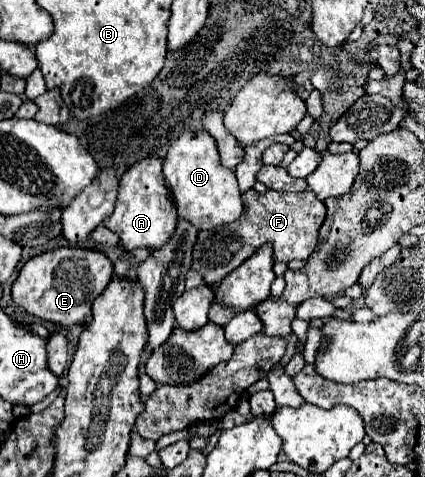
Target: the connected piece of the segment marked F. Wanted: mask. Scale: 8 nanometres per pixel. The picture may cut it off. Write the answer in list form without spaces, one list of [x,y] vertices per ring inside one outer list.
[[[250,189],[242,195],[244,211],[240,219],[234,223],[200,231],[194,251],[192,251],[192,269],[198,271],[210,287],[218,285],[226,275],[230,275],[236,267],[240,267],[252,253],[256,253],[262,245],[274,245],[274,263],[288,263],[294,259],[306,261],[318,241],[318,229],[326,217],[326,205],[314,197],[312,191],[302,193],[278,193],[268,191],[260,195]]]

